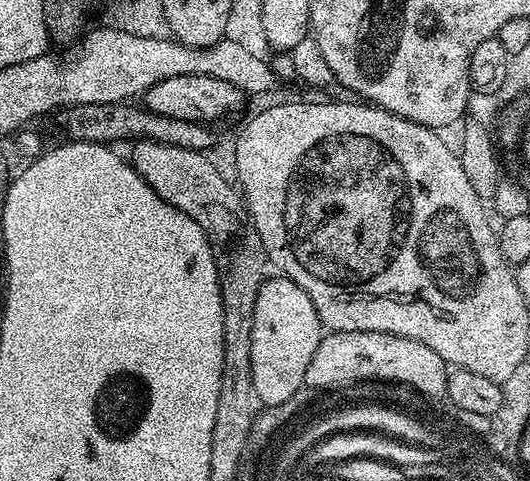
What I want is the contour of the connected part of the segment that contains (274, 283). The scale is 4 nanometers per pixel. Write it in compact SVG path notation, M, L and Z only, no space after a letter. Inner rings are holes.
M275 277L263 281L257 294L250 347L254 392L264 408L290 400L304 386L306 367L322 337L322 323L310 296L289 278Z

